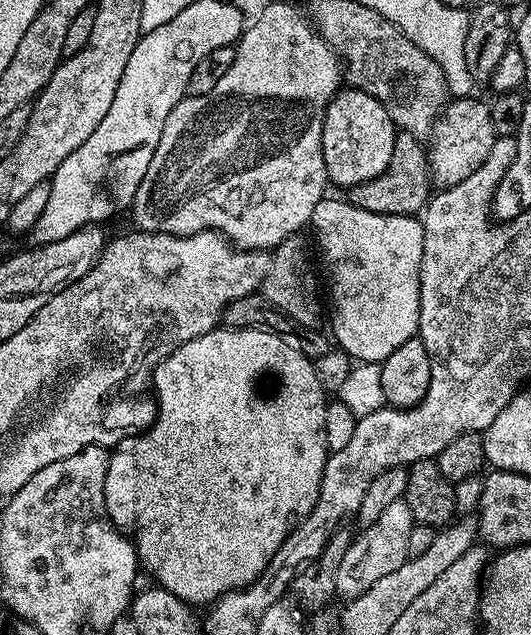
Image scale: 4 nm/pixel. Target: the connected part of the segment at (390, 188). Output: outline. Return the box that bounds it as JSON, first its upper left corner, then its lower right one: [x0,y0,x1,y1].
[348,131,432,217]

